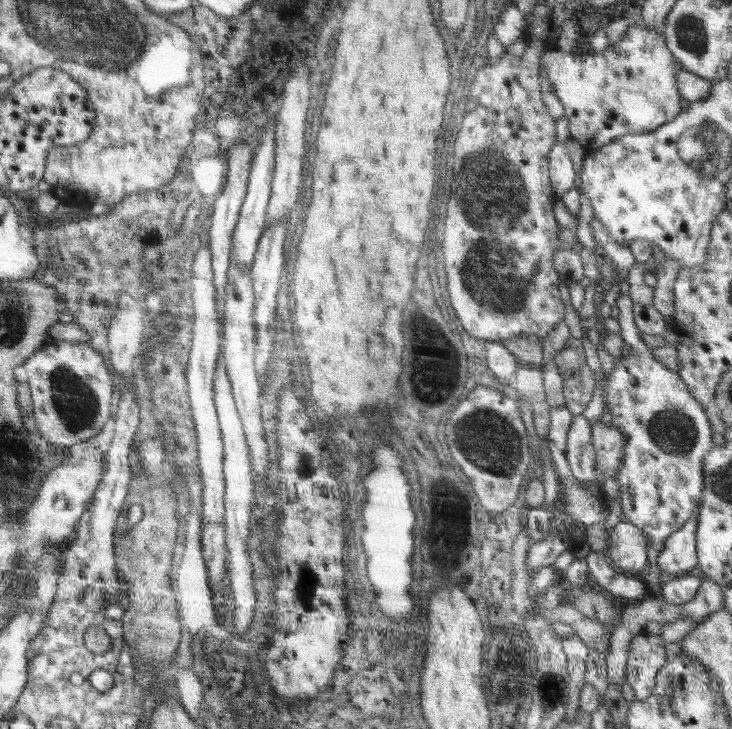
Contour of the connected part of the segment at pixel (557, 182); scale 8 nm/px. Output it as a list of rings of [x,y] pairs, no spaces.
[[[558,141],[549,152],[549,180],[555,200],[566,194],[568,189],[579,186],[579,175],[572,167],[564,144]]]

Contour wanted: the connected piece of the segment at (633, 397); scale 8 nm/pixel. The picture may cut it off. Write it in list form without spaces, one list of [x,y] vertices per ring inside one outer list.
[[[621,295],[616,300],[615,304],[620,310],[620,316],[618,316],[618,323],[620,326],[619,336],[624,341],[624,352],[618,360],[616,360],[614,370],[608,374],[606,381],[605,390],[608,393],[606,396],[607,407],[612,414],[612,425],[615,426],[625,435],[625,445],[623,446],[623,458],[621,460],[620,470],[618,470],[617,482],[619,483],[619,488],[621,490],[621,504],[623,508],[623,515],[630,521],[634,526],[642,529],[642,532],[651,542],[654,550],[662,551],[664,548],[665,540],[671,536],[673,532],[676,532],[681,526],[684,526],[688,522],[688,519],[693,515],[693,511],[699,506],[702,498],[703,491],[703,470],[704,470],[704,458],[706,454],[710,452],[709,450],[715,445],[712,443],[712,429],[710,428],[710,423],[708,417],[705,413],[705,405],[695,400],[689,389],[684,384],[684,381],[680,378],[680,375],[676,372],[672,372],[667,366],[664,366],[660,361],[654,360],[652,352],[647,348],[646,344],[640,337],[640,331],[636,328],[636,324],[633,319],[633,304],[631,298],[628,295]]]

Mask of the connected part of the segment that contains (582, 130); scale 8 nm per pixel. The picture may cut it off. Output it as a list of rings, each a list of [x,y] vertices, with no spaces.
[[[630,25],[624,33],[624,40],[602,52],[564,53],[553,46],[545,49],[540,61],[543,72],[551,82],[553,93],[563,104],[571,138],[580,143],[586,154],[619,136],[658,129],[674,120],[682,109],[675,77],[676,60],[667,47],[664,34],[657,31],[651,32],[644,27]]]

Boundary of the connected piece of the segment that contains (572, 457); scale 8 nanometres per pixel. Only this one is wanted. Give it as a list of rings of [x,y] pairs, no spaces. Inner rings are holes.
[[[583,415],[573,417],[572,424],[567,432],[566,458],[572,476],[580,483],[592,483],[596,472],[596,462],[591,424]]]

